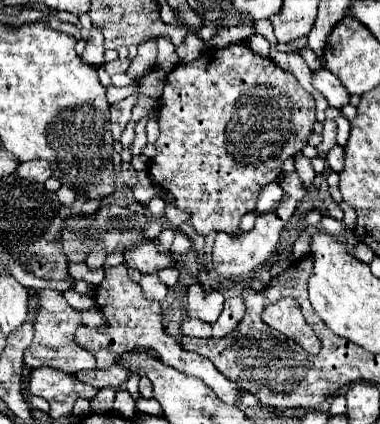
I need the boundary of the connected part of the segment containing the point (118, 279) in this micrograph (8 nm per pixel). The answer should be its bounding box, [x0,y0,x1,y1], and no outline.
[75,266,237,404]

